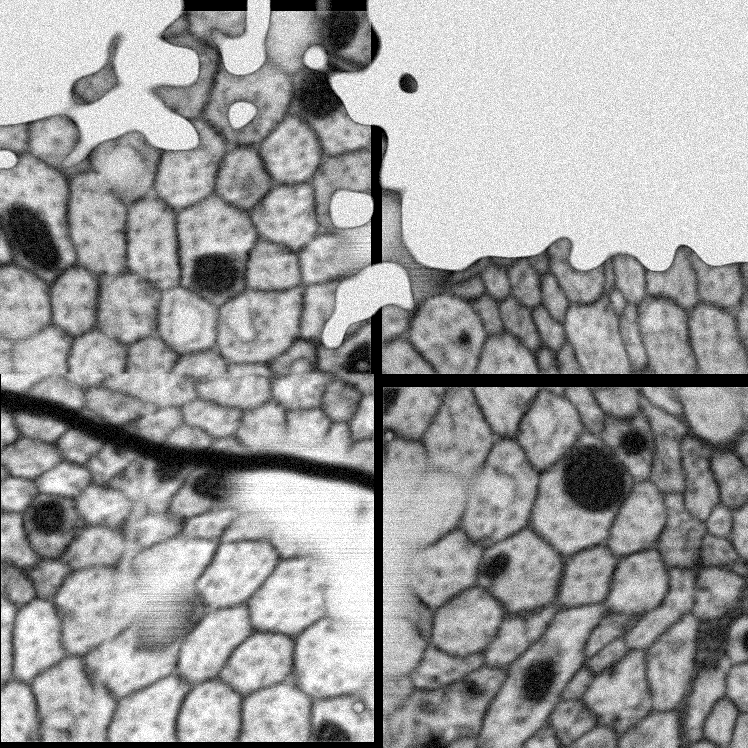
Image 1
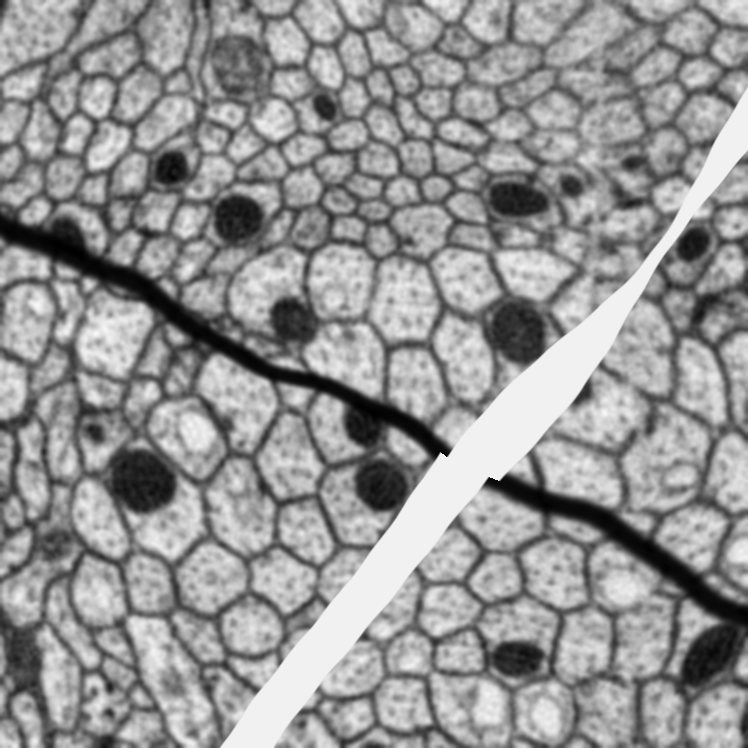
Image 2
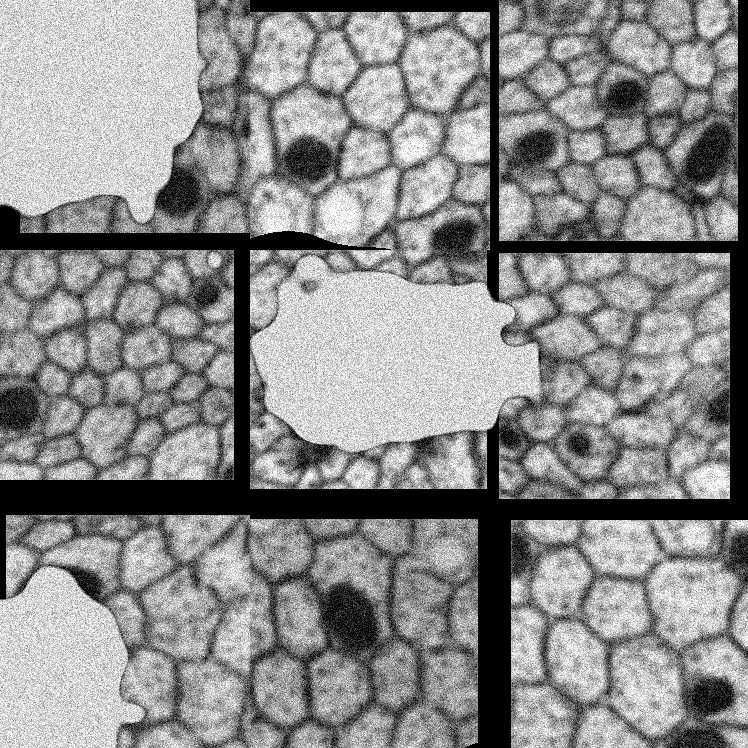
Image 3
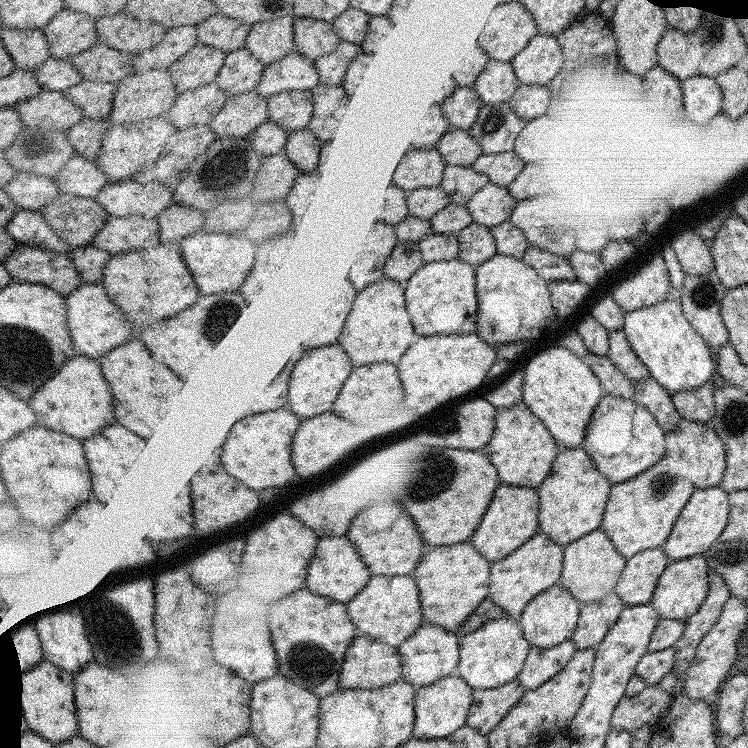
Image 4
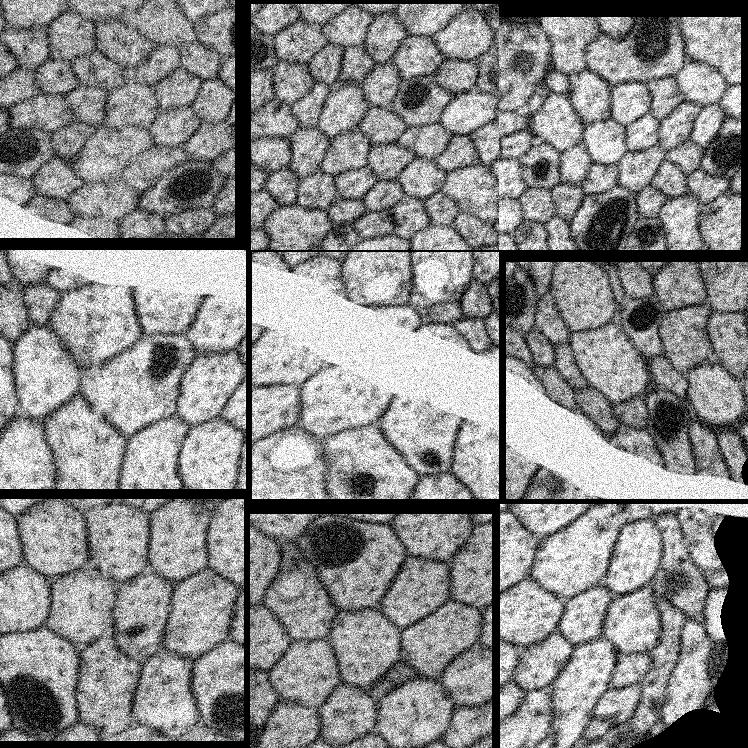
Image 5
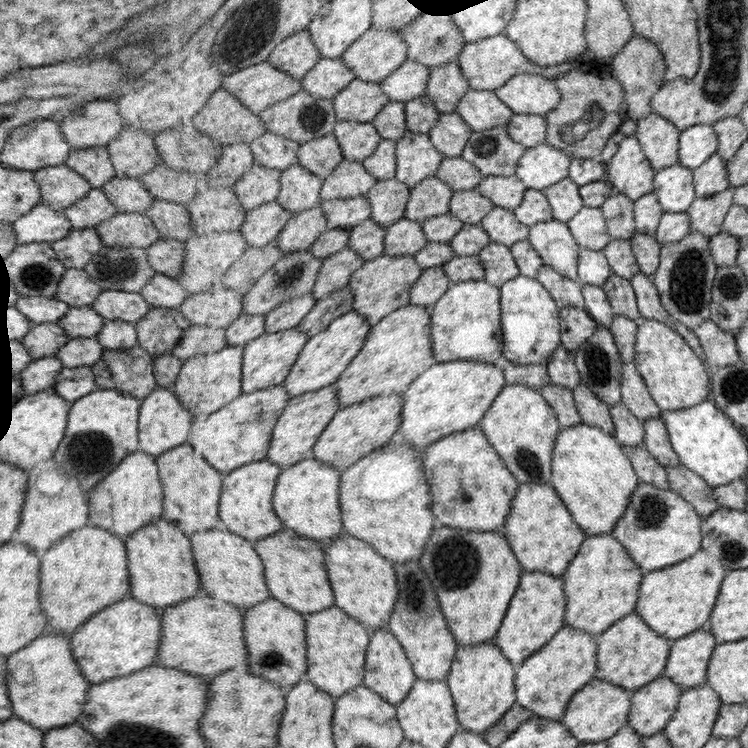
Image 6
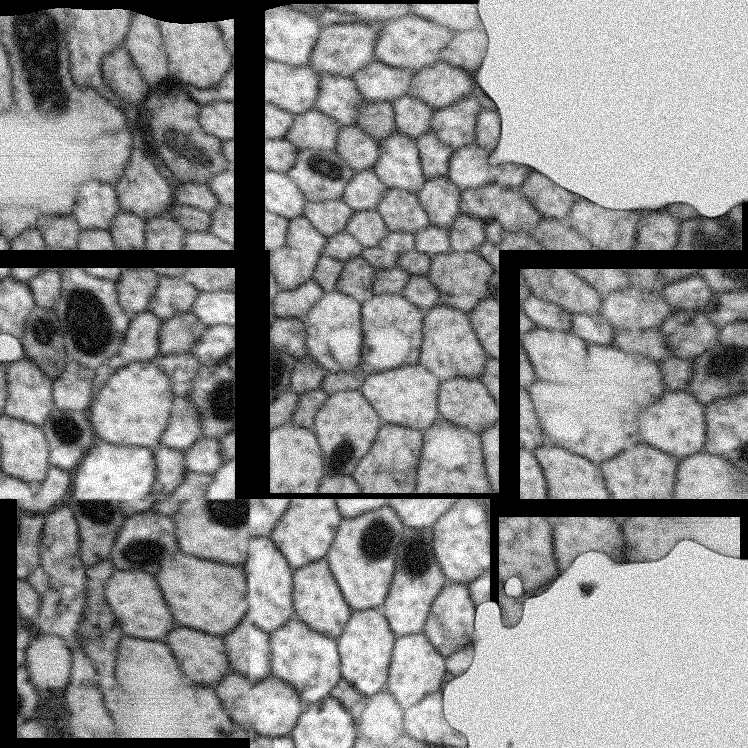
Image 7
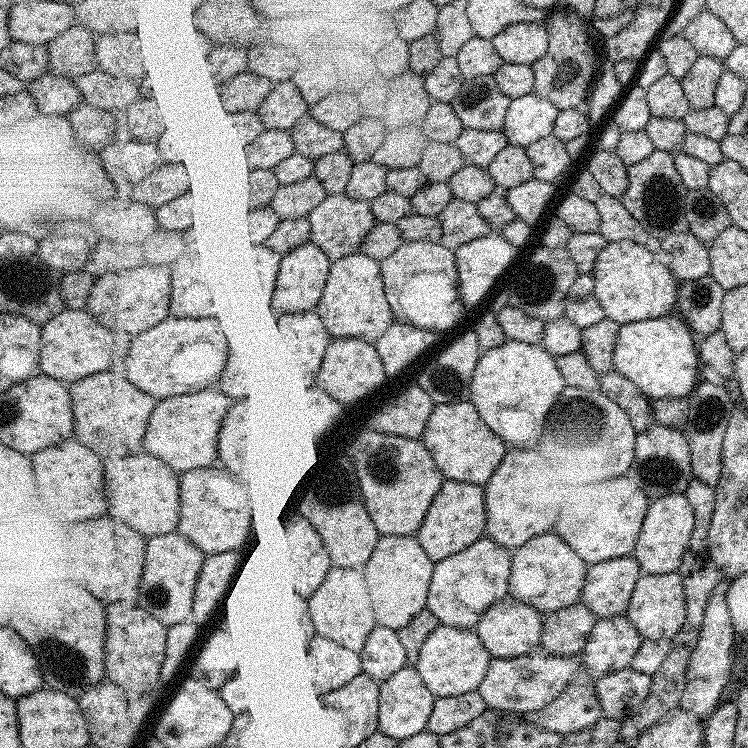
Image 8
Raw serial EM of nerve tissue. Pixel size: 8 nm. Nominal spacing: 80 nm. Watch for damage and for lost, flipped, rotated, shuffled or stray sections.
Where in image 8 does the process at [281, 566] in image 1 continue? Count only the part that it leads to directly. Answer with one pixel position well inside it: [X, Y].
[357, 302]

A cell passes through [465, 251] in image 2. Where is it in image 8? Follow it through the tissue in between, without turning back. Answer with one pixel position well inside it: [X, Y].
[303, 276]

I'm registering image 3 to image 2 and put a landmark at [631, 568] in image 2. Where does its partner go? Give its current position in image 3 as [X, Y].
[441, 534]

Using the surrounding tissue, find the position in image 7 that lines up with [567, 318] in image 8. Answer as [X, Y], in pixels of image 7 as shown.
[195, 437]

